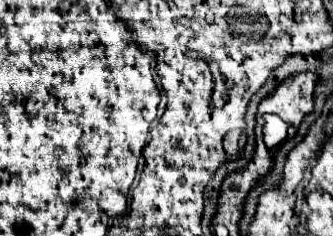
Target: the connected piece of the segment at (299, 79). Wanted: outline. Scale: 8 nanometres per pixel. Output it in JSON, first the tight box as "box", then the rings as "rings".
{"box":[257,73,317,138],"rings":[[[297,73],[281,83],[275,91],[269,93],[257,107],[257,115],[275,113],[290,124],[288,138],[293,138],[305,115],[314,111],[314,91],[317,75],[315,73]]]}

